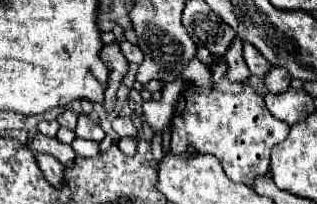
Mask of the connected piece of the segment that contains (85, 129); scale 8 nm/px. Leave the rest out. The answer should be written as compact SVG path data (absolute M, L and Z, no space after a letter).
M86 114L78 116L78 126L74 132L76 132L76 136L86 138L86 140L94 140L94 142L102 142L106 136L104 130L98 124L94 124Z

